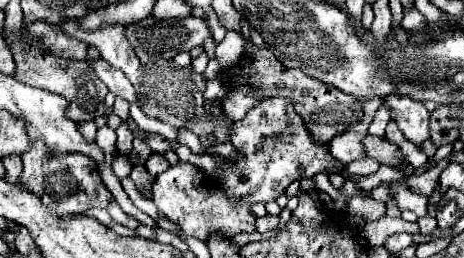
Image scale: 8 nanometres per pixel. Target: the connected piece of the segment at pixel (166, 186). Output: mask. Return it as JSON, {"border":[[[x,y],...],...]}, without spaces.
{"border":[[[172,149],[164,151],[162,157],[170,163],[170,165],[176,165],[176,167],[168,167],[164,173],[160,173],[156,179],[154,179],[154,197],[152,201],[160,207],[160,211],[170,219],[174,221],[176,225],[180,225],[180,229],[190,235],[190,237],[196,237],[196,239],[202,239],[206,241],[206,235],[208,231],[222,231],[222,235],[226,235],[228,239],[246,231],[246,233],[254,233],[256,227],[256,217],[250,213],[250,207],[246,207],[246,203],[238,205],[238,207],[230,207],[228,199],[222,195],[222,189],[204,189],[204,187],[196,187],[194,183],[186,183],[186,181],[178,181],[178,173],[198,173],[194,171],[194,165],[186,167],[186,171],[182,171],[182,167],[178,167],[180,160],[178,155]]]}

